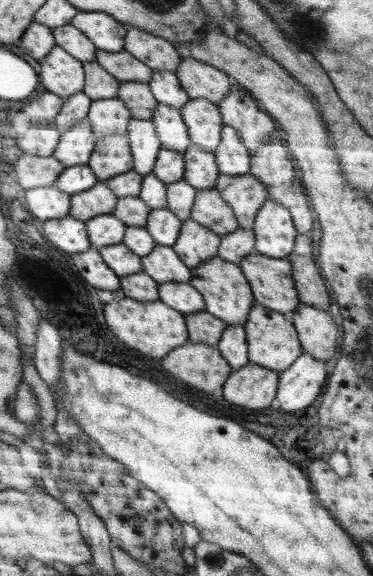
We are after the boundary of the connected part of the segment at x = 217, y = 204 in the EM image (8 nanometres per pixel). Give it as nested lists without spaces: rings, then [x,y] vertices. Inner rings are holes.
[[[214,187],[197,192],[191,219],[208,227],[208,230],[215,231],[221,237],[240,228],[230,204],[222,198],[220,192]]]

